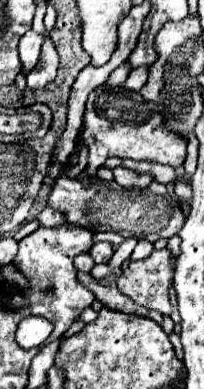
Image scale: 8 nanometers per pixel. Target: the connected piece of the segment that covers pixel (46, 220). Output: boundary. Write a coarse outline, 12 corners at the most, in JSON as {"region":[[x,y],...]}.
{"region":[[49,206],[37,216],[41,226],[69,224]]}

